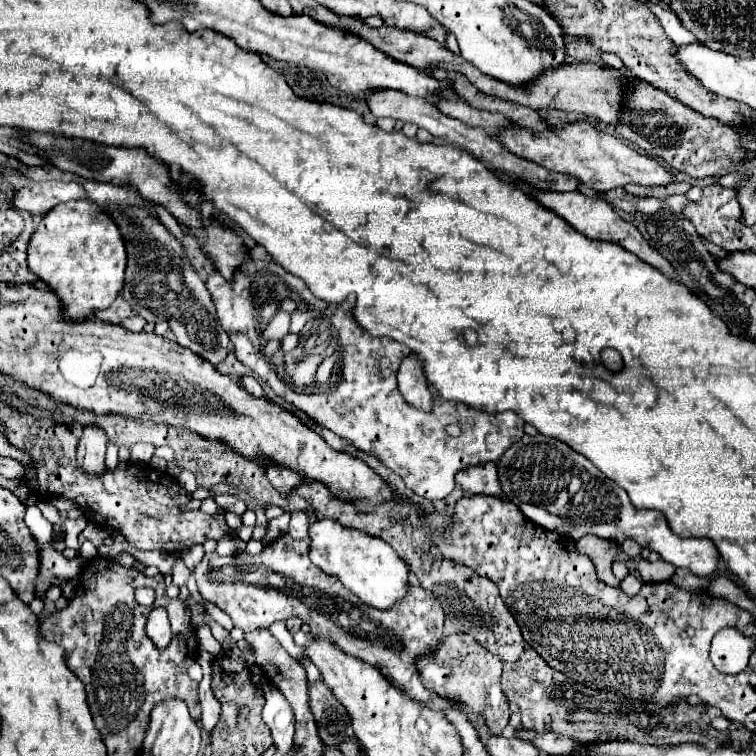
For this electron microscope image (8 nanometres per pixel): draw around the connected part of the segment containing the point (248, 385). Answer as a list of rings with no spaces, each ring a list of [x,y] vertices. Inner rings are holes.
[[[242,375],[242,377],[240,377],[240,385],[242,385],[250,395],[254,395],[254,397],[264,397],[264,389],[262,389],[260,383],[256,381],[256,377],[252,377],[252,375]]]

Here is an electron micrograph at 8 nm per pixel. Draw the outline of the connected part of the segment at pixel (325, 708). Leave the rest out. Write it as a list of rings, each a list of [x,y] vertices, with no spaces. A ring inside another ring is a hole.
[[[322,681],[310,683],[310,709],[326,745],[340,745],[354,737],[344,705],[336,701],[336,695]]]

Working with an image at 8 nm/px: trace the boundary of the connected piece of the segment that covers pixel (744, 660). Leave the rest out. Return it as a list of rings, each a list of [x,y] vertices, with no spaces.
[[[720,629],[712,639],[710,659],[718,671],[740,673],[748,665],[754,639],[740,635],[736,629]]]

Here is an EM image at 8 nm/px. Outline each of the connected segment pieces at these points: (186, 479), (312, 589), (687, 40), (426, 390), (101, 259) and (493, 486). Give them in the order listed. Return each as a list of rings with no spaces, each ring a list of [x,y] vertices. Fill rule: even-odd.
[[[182,471],[177,477],[177,481],[179,482],[179,485],[184,488],[184,490],[188,492],[194,492],[197,487],[198,483],[196,481],[196,478],[190,471]]]
[[[290,535],[268,543],[260,555],[240,553],[220,557],[216,553],[206,553],[194,567],[194,577],[204,601],[214,603],[228,613],[234,627],[244,633],[270,627],[274,621],[298,617],[310,627],[312,641],[332,641],[340,651],[368,665],[376,665],[376,669],[412,701],[418,701],[432,711],[444,713],[448,709],[460,709],[468,713],[468,707],[462,701],[444,699],[428,691],[420,681],[418,659],[436,649],[442,641],[444,627],[444,611],[438,599],[422,587],[410,587],[408,595],[388,611],[368,607],[336,577],[312,565],[308,559],[308,539],[296,541]],[[274,573],[286,573],[284,587],[272,585],[270,577]]]
[[[650,1],[645,2],[645,5],[653,12],[660,20],[664,31],[676,46],[688,44],[703,45],[691,32],[686,30],[680,19],[672,11],[667,11],[659,5],[652,4]]]
[[[408,355],[398,371],[398,389],[408,405],[428,413],[428,409],[432,409],[432,393],[428,383],[424,381],[424,373],[420,367],[422,363],[416,357]]]
[[[90,199],[68,201],[56,205],[36,227],[28,245],[28,267],[40,281],[44,281],[60,299],[64,309],[64,319],[86,321],[92,313],[102,311],[114,303],[124,287],[124,267],[126,267],[126,247],[118,227],[110,217]]]
[[[484,463],[470,467],[466,471],[456,473],[456,483],[464,489],[466,495],[492,495],[492,497],[504,497],[500,493],[500,479],[496,473],[496,463]]]

